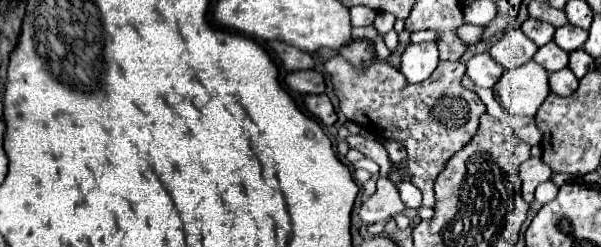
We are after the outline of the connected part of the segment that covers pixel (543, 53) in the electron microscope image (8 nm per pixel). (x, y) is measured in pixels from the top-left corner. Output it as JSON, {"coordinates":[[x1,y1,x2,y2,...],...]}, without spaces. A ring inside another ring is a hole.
{"coordinates":[[548,42,542,48,538,48,538,52,534,54,534,62,544,66,548,72,556,72,568,66,568,54,554,42]]}

